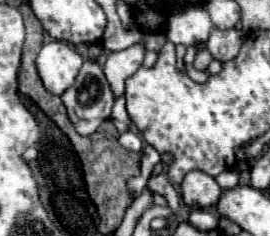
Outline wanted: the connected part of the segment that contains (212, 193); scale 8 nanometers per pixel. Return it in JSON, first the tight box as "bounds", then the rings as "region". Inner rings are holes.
{"bounds":[182,171,222,207],"region":[[[190,171],[182,181],[182,199],[190,207],[212,207],[222,195],[222,187],[204,171]]]}

